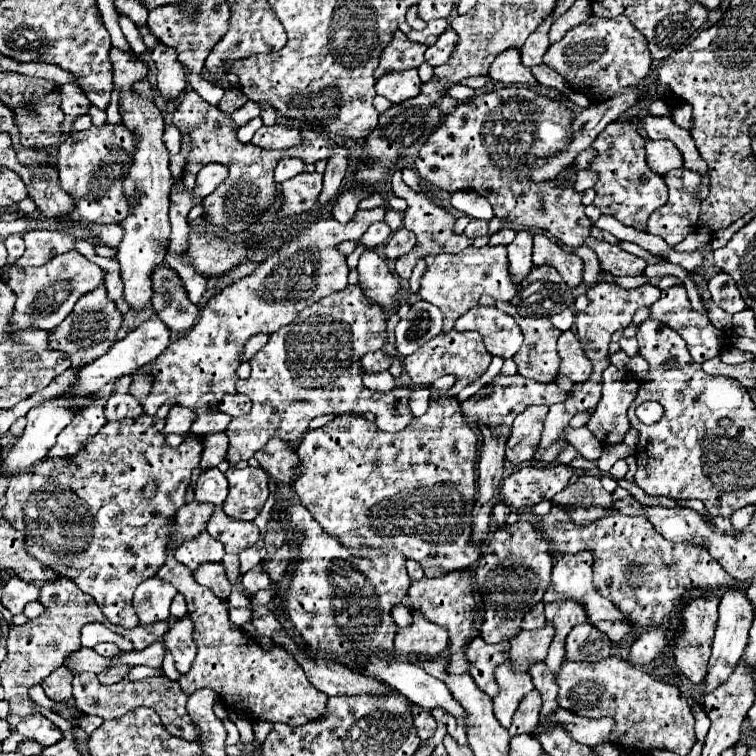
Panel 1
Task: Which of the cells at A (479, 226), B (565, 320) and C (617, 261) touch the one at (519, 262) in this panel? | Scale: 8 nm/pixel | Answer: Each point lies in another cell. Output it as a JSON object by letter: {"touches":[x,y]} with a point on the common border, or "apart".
{"A":"apart","B":"apart","C":"apart"}

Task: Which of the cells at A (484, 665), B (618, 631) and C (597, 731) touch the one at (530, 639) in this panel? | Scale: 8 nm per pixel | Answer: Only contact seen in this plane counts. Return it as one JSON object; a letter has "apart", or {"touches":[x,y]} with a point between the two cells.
{"A":{"touches":[508,650]},"B":"apart","C":"apart"}

